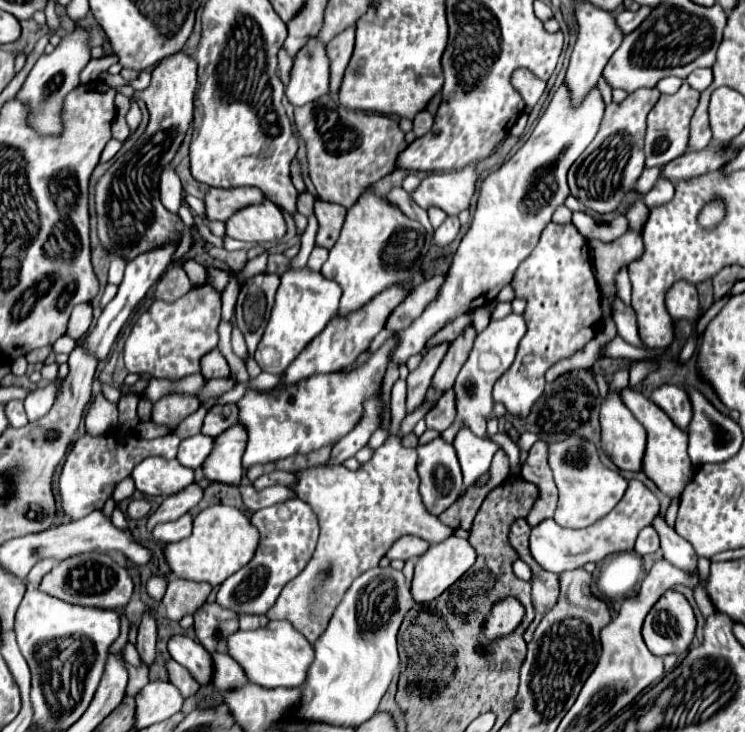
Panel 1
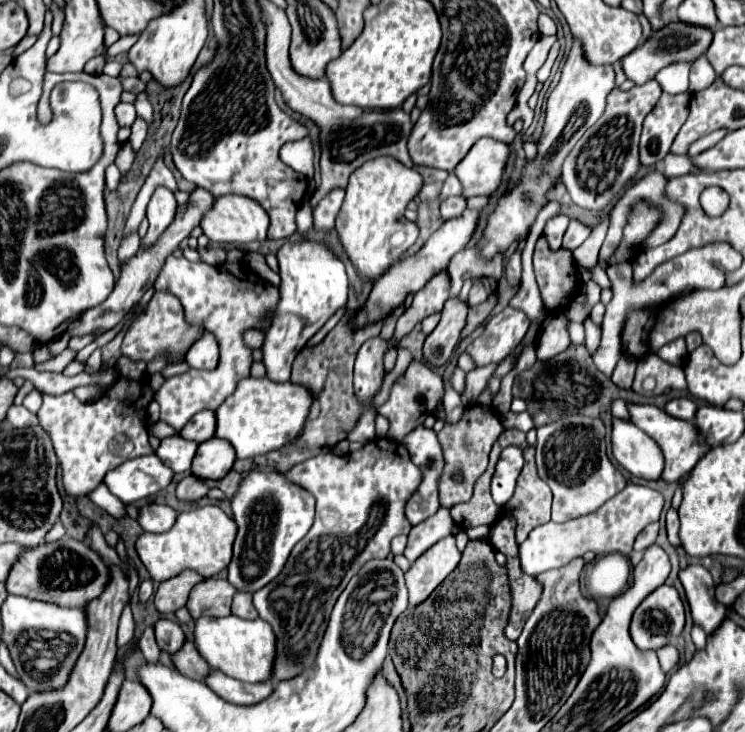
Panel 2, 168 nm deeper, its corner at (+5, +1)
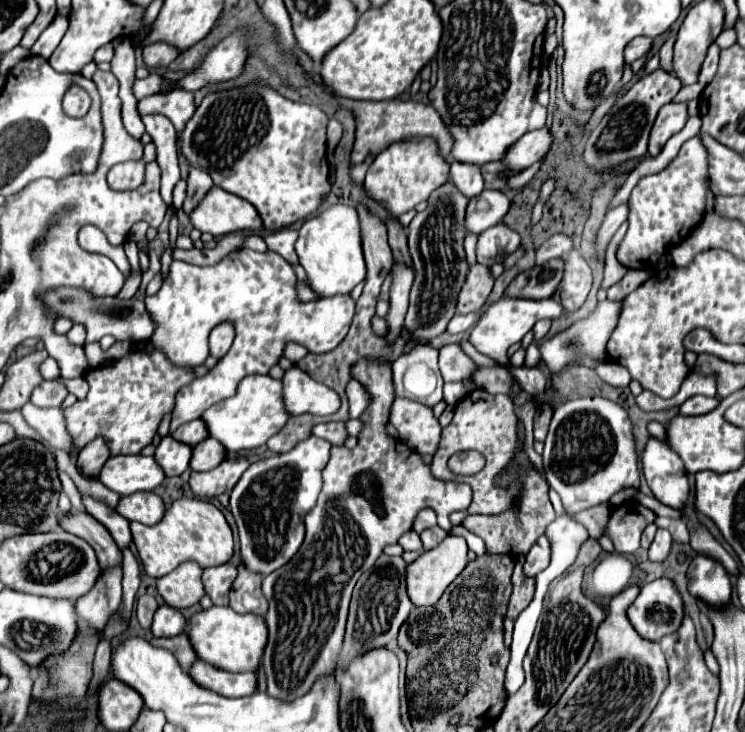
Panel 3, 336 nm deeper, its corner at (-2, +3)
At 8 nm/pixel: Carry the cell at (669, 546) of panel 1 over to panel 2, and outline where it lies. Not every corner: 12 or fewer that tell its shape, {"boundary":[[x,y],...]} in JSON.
{"boundary":[[686,565],[684,585],[694,623],[710,635],[726,607],[714,601],[714,581],[702,565]]}

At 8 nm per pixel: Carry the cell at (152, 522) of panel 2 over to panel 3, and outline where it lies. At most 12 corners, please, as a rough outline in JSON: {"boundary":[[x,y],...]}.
{"boundary":[[159,495],[121,497],[117,513],[129,521],[155,525],[165,515]]}

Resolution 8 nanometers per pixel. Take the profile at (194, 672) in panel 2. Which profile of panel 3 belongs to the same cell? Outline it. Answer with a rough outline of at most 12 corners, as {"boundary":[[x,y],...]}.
{"boundary":[[185,633],[153,637],[151,643],[173,651],[183,671],[197,659]]}

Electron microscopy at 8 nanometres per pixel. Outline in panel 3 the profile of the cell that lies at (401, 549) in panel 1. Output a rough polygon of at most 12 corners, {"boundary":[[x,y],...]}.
{"boundary":[[407,531],[399,545],[405,551],[423,551],[419,533]]}

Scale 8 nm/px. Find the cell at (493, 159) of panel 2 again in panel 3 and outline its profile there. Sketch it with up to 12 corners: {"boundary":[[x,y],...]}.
{"boundary":[[549,127],[529,131],[501,163],[523,171],[545,157]]}

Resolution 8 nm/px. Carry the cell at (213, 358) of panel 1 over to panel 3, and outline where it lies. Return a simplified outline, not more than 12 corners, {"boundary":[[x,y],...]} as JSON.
{"boundary":[[219,323],[209,335],[211,355],[221,359],[229,351],[235,327]]}

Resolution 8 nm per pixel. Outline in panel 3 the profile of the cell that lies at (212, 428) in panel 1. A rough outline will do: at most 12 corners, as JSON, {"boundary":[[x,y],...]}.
{"boundary":[[201,419],[185,423],[171,437],[193,447],[207,439]]}

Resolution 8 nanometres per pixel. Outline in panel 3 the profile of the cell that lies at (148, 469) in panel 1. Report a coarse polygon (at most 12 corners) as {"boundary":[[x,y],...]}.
{"boundary":[[143,455],[109,457],[99,481],[119,495],[153,491],[165,475]]}

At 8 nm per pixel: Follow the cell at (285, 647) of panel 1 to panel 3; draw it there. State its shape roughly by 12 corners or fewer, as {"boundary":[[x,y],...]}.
{"boundary":[[213,605],[185,629],[199,659],[257,671],[263,617]]}

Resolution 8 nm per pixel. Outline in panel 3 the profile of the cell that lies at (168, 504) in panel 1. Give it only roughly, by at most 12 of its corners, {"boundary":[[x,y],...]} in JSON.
{"boundary":[[227,457],[207,473],[191,473],[199,497],[229,493],[247,471],[245,457]]}

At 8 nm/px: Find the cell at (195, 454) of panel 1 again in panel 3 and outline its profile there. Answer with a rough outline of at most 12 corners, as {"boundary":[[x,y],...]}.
{"boundary":[[161,439],[155,461],[167,477],[189,467],[191,447]]}

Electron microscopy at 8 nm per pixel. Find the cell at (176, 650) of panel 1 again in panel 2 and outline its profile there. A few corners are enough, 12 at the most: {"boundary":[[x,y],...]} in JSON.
{"boundary":[[160,619],[154,625],[158,647],[170,655],[184,645],[178,621]]}

